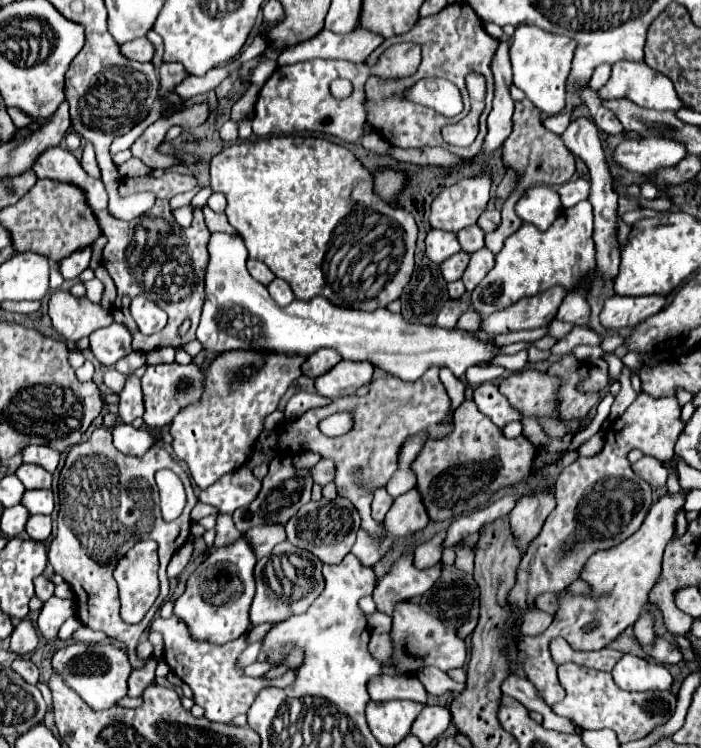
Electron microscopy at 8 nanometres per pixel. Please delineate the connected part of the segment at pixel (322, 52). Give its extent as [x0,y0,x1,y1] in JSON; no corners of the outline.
[278,30,382,66]

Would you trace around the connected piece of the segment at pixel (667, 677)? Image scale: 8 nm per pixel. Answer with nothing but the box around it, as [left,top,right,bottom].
[612,654,674,692]

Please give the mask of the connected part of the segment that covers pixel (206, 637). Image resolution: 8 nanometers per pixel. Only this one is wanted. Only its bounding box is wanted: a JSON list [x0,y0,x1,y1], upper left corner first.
[174,536,256,644]

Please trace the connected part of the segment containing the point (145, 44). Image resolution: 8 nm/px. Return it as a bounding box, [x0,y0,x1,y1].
[120,38,154,62]

